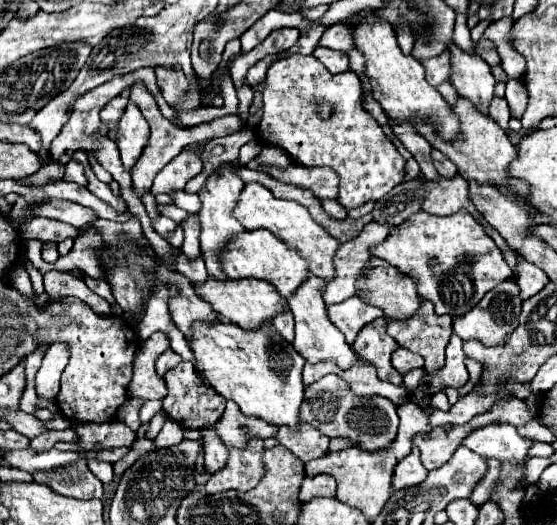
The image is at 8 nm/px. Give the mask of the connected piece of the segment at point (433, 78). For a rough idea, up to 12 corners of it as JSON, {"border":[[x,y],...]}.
{"border":[[449,51],[423,61],[433,87],[449,81]]}

